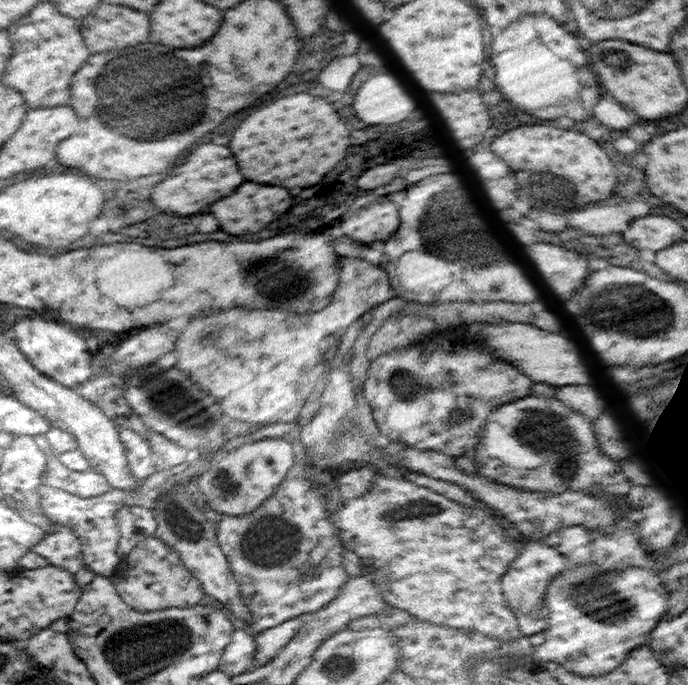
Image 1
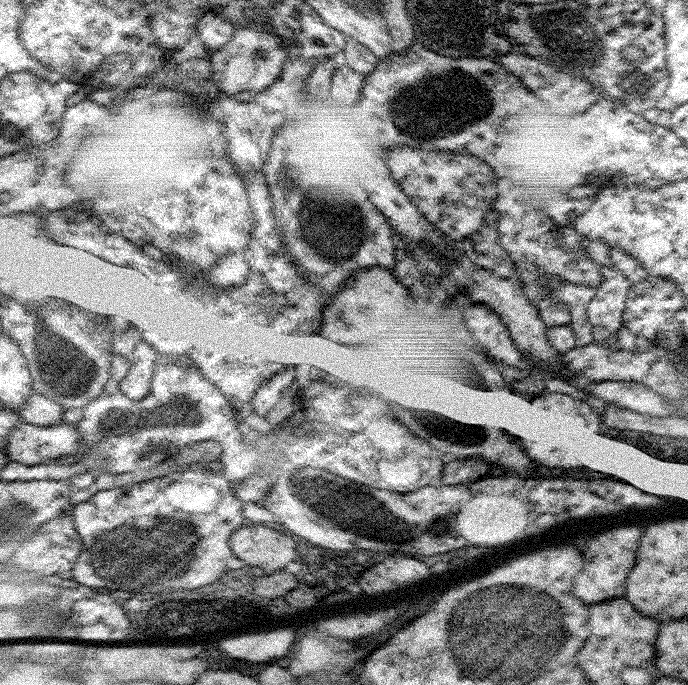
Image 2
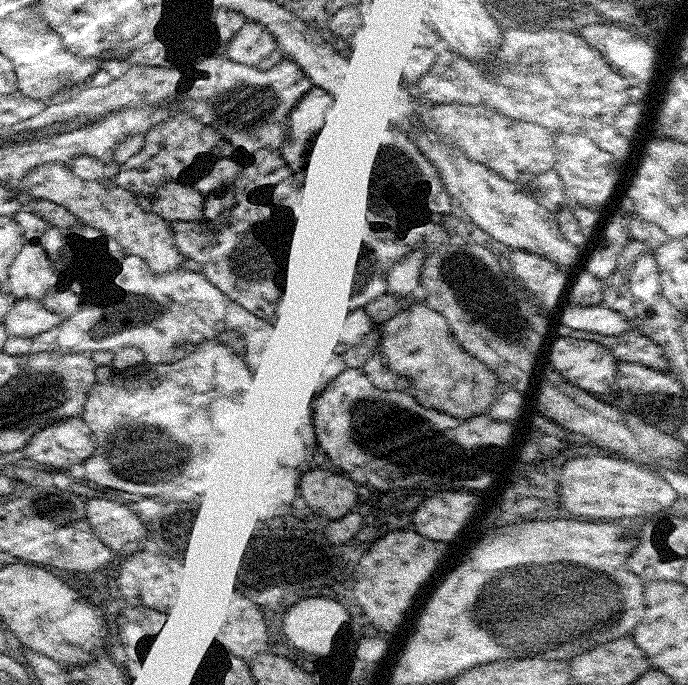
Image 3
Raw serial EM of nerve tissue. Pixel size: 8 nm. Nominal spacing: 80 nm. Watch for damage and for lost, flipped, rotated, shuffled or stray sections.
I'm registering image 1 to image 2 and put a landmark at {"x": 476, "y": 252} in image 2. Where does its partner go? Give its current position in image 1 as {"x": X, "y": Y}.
{"x": 143, "y": 520}

